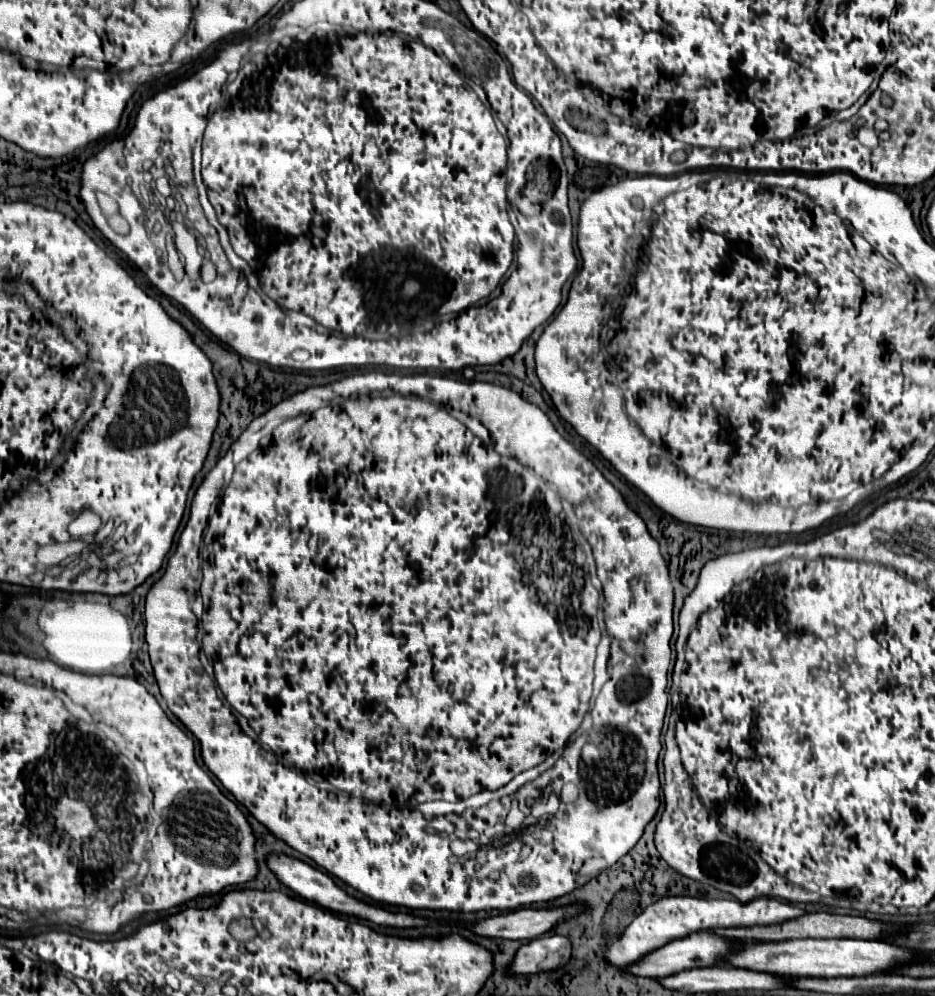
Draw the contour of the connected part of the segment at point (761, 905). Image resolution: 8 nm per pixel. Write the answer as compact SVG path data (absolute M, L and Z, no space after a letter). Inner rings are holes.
M664 897L650 907L646 907L632 923L626 927L622 937L608 945L606 959L618 967L628 967L628 963L636 963L648 955L648 951L656 951L656 947L664 947L672 939L682 939L684 935L728 929L728 927L756 927L756 925L776 925L804 915L804 909L788 905L778 899L752 899L748 903L730 901L730 899L696 899L696 897Z

